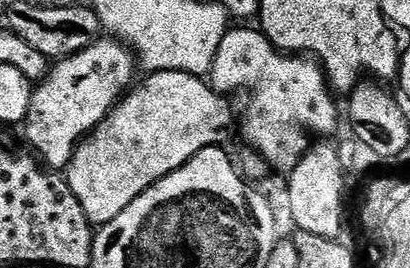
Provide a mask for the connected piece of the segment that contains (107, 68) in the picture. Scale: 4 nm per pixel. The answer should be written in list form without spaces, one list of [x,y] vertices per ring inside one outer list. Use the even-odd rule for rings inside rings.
[[[100,40],[81,52],[58,59],[32,89],[25,119],[27,142],[52,171],[62,171],[71,163],[76,146],[115,109],[136,81],[136,55],[118,40],[107,41],[111,42]]]

